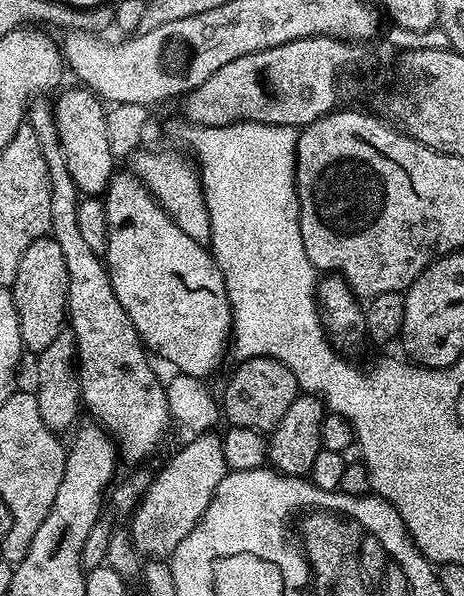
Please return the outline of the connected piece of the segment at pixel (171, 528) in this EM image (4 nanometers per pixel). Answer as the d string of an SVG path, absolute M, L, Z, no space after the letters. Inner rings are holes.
M199 433L189 440L171 460L167 467L163 467L155 475L155 480L147 487L147 492L142 492L141 498L136 502L134 510L130 512L129 530L131 540L140 556L147 559L166 560L177 549L177 545L194 529L200 519L207 513L211 498L215 495L217 485L227 476L229 470L223 452L223 440L215 433Z

